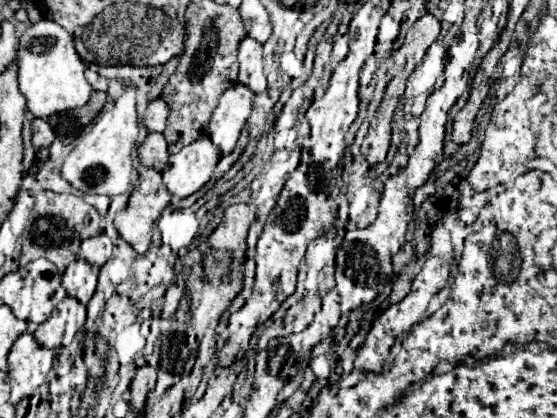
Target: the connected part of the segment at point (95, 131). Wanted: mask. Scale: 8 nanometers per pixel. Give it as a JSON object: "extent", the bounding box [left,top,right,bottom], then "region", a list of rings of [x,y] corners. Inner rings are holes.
{"extent":[62,85,138,195],"region":[[[128,85],[124,93],[116,99],[114,109],[100,113],[88,133],[80,139],[80,143],[72,149],[62,165],[62,177],[80,189],[82,193],[98,193],[98,195],[120,195],[126,193],[132,181],[132,151],[138,141],[138,115],[136,115],[136,87]]]}

